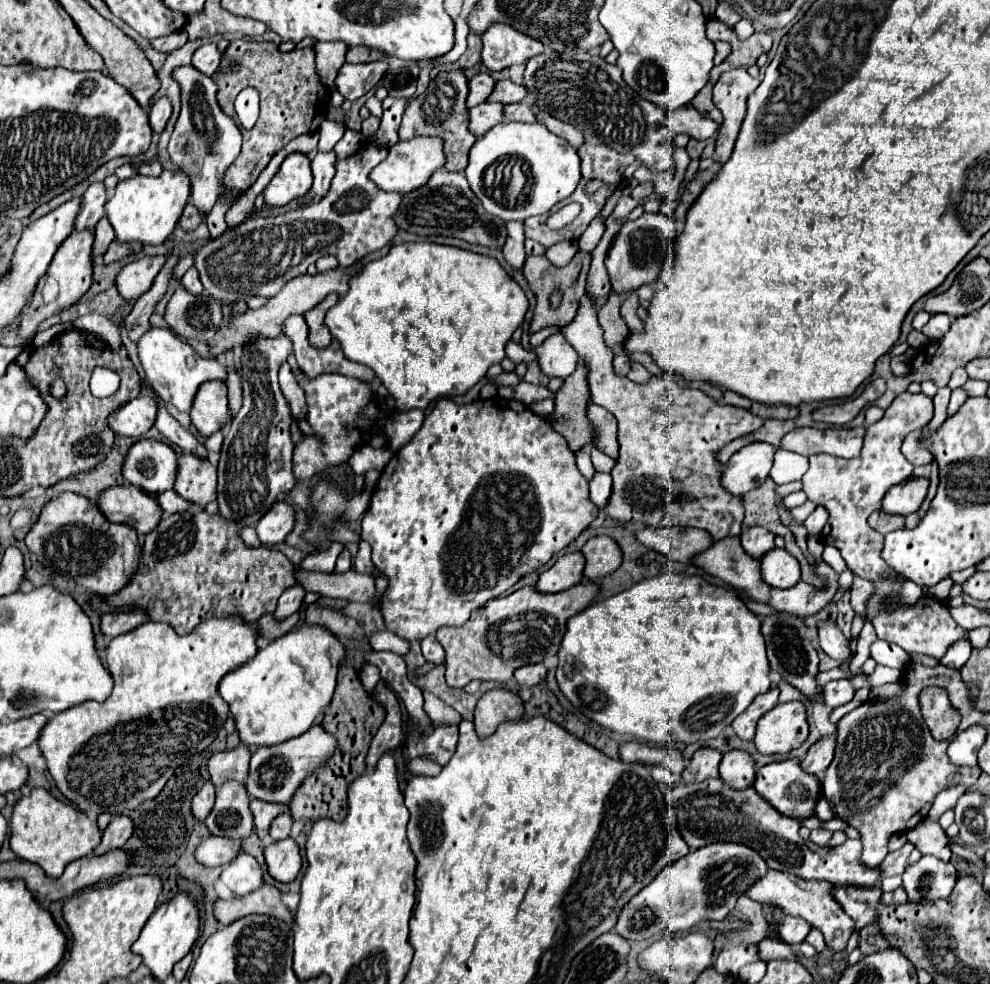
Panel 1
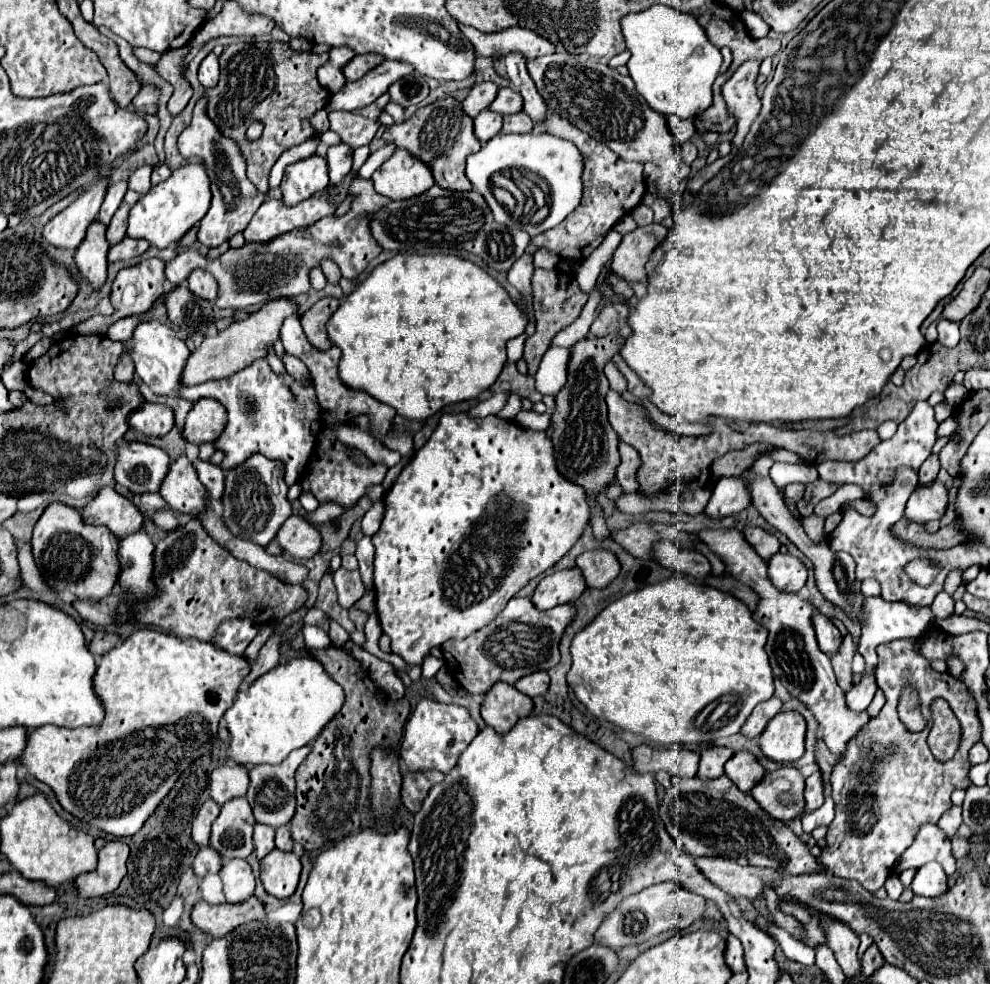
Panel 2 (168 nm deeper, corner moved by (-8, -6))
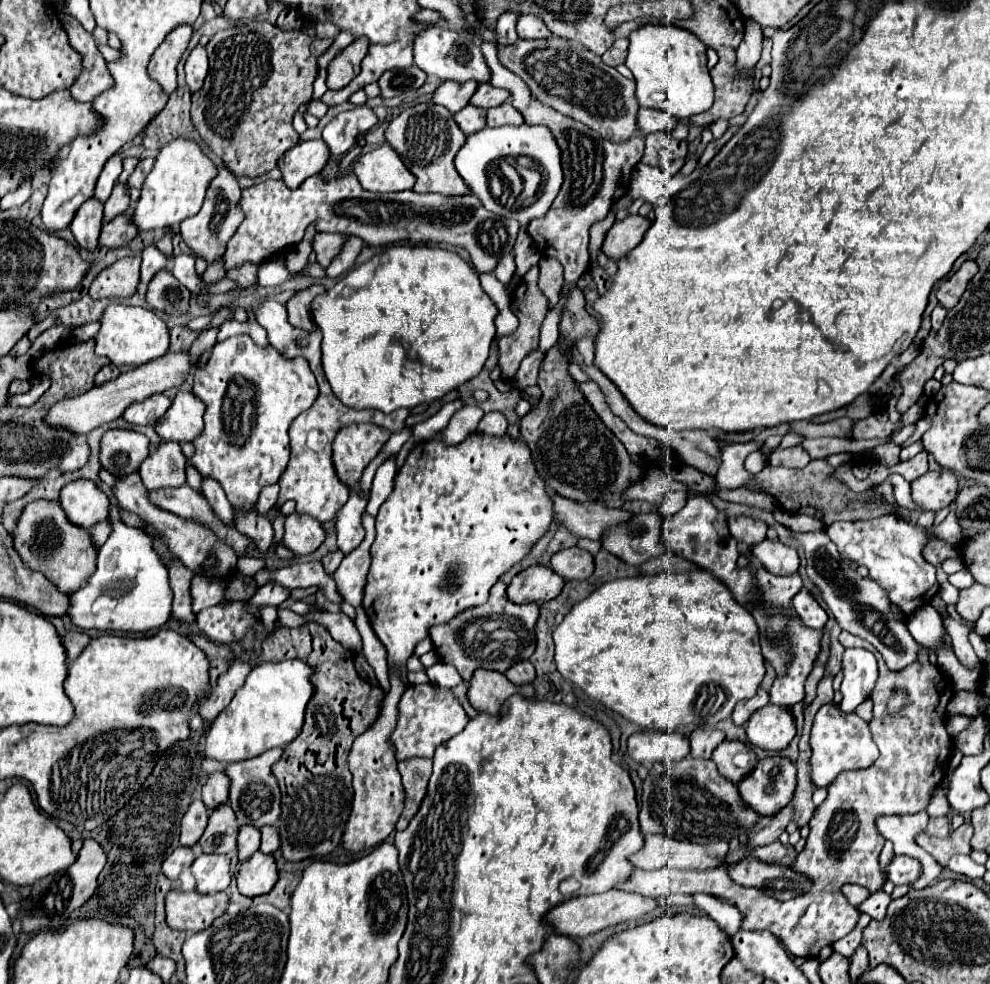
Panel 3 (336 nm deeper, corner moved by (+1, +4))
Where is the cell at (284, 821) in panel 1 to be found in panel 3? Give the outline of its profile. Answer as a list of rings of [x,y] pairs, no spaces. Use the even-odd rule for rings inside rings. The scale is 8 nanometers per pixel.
[[[262,826],[262,844],[260,844],[260,852],[262,854],[274,854],[280,846],[280,838],[278,838],[278,830],[274,826]]]

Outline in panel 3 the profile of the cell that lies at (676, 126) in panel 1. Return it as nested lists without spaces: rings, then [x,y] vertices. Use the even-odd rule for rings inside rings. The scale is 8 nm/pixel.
[[[640,108],[638,110],[638,116],[636,116],[636,124],[638,124],[638,130],[642,134],[654,134],[654,132],[666,132],[672,128],[674,124],[674,118],[670,118],[668,114],[662,114],[662,110],[646,110],[646,108]]]

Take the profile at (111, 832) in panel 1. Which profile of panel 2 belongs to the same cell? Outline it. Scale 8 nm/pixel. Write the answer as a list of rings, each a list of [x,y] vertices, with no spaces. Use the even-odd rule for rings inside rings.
[[[109,840],[99,850],[99,864],[93,872],[75,878],[75,888],[83,898],[95,898],[113,892],[125,876],[125,862],[129,858],[129,844],[123,840]]]

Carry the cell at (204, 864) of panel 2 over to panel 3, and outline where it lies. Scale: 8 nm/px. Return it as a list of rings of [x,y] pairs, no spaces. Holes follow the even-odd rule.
[[[176,848],[164,862],[162,862],[162,868],[160,868],[160,874],[164,874],[166,878],[170,880],[178,880],[180,872],[190,868],[190,862],[194,860],[194,854],[190,848]]]

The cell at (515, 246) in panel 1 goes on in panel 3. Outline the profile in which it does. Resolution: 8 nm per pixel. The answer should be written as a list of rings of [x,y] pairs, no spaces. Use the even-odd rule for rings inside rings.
[[[510,252],[510,254],[506,254],[506,256],[500,258],[494,274],[496,274],[496,278],[498,278],[502,284],[508,284],[508,282],[512,280],[512,276],[514,276],[514,270],[516,270],[516,266],[514,266],[514,254]]]

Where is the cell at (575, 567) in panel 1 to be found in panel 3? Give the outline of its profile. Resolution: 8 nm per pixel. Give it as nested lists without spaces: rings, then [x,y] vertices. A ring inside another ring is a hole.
[[[530,566],[518,572],[510,586],[506,588],[506,596],[510,602],[528,604],[528,602],[548,602],[560,594],[564,580],[558,574],[552,574],[548,566]]]

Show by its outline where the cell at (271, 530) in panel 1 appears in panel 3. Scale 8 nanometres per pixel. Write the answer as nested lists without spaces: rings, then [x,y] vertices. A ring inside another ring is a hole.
[[[298,512],[286,518],[286,534],[282,538],[282,544],[294,554],[298,556],[312,554],[324,540],[326,532],[316,518],[302,516]]]

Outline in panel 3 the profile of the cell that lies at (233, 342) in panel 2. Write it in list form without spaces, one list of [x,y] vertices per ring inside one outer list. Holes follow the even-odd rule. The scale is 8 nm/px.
[[[176,352],[176,354],[164,354],[144,366],[138,366],[134,370],[128,370],[124,374],[120,374],[116,380],[110,380],[106,382],[104,386],[98,386],[98,388],[92,388],[88,390],[86,394],[82,396],[76,396],[76,398],[66,398],[66,400],[60,400],[56,402],[44,422],[50,426],[50,428],[62,428],[62,430],[68,430],[72,432],[74,436],[86,436],[90,430],[98,428],[100,424],[108,424],[116,418],[122,416],[122,412],[132,404],[132,402],[142,402],[144,398],[156,394],[156,392],[164,392],[172,386],[180,386],[186,378],[188,378],[188,352]]]

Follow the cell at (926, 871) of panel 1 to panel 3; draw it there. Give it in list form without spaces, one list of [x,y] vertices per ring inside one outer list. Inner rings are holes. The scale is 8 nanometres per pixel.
[[[894,856],[890,864],[886,866],[886,878],[892,884],[914,884],[914,878],[918,878],[918,862],[910,856]]]

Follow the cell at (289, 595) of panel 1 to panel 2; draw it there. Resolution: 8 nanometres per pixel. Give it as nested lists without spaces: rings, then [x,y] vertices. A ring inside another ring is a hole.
[[[275,632],[267,644],[263,644],[261,652],[259,652],[259,658],[253,662],[253,668],[251,668],[251,674],[245,678],[247,684],[251,684],[255,678],[263,676],[265,672],[269,672],[271,668],[275,668],[279,664],[279,646],[281,646],[281,638],[283,634],[281,632]]]

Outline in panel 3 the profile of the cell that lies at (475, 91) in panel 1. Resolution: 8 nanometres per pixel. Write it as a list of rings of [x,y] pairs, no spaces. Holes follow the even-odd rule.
[[[442,82],[432,94],[432,104],[440,104],[454,114],[468,104],[468,100],[472,98],[476,88],[478,88],[476,82],[462,82],[462,84]]]

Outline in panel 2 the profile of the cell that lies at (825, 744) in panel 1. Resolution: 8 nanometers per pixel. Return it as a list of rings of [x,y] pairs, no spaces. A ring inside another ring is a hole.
[[[817,770],[817,772],[813,772],[813,774],[807,778],[807,786],[805,786],[807,808],[805,808],[805,812],[817,810],[817,808],[823,804],[823,798],[825,798],[823,778],[821,778],[821,770]]]

